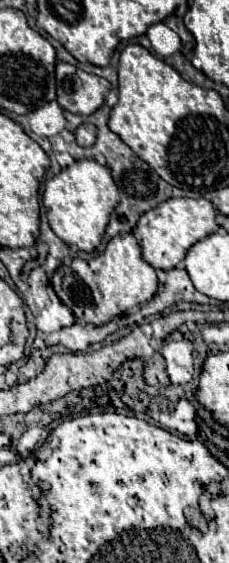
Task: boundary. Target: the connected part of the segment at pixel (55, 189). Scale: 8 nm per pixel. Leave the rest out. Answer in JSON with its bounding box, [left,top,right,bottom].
[43,159,119,253]

